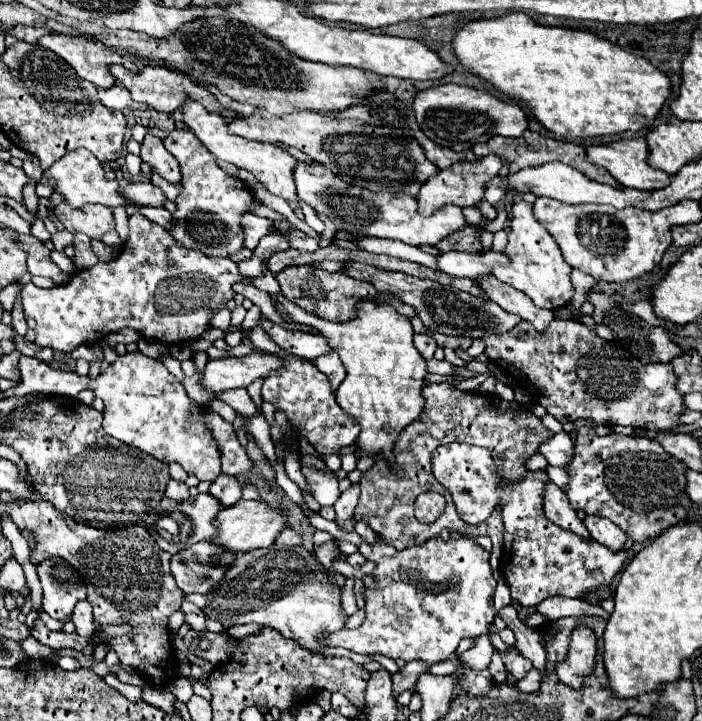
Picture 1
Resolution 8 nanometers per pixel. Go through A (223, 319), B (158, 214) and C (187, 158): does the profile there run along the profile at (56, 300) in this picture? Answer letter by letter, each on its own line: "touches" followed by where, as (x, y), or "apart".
A: touches (214, 312)
B: touches (153, 220)
C: touches (194, 248)

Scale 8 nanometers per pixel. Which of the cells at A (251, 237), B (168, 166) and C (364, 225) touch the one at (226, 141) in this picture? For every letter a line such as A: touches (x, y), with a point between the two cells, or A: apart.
A: apart
B: apart
C: touches (296, 192)

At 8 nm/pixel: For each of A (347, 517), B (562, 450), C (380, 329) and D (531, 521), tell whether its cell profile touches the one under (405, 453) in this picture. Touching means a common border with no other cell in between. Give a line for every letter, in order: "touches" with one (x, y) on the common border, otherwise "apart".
A: touches (354, 512)
B: touches (544, 442)
C: touches (403, 430)
D: touches (452, 497)

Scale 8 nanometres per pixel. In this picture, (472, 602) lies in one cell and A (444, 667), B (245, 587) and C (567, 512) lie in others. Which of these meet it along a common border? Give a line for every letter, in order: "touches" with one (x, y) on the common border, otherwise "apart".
A: touches (441, 660)
B: touches (329, 633)
C: apart

